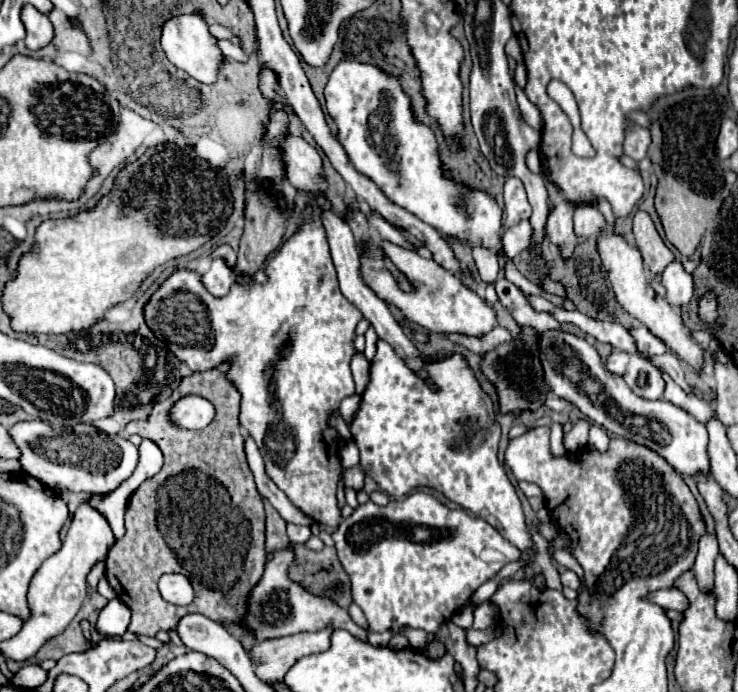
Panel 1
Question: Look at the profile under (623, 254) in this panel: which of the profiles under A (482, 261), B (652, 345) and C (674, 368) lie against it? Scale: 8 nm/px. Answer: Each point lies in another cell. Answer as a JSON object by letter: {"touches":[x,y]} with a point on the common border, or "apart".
{"A":"apart","B":{"touches":[654,334]},"C":{"touches":[677,356]}}

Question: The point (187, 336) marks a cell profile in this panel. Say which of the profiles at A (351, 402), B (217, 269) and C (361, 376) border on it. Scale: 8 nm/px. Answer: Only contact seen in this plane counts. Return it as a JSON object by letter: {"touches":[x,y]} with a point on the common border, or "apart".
{"A":{"touches":[344,397]},"B":{"touches":[210,291]},"C":{"touches":[352,373]}}

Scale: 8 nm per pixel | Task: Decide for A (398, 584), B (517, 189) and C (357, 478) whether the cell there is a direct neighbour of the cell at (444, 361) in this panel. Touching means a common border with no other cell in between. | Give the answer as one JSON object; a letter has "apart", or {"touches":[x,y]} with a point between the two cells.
{"A":{"touches":[494,528]},"B":"apart","C":{"touches":[362,469]}}

